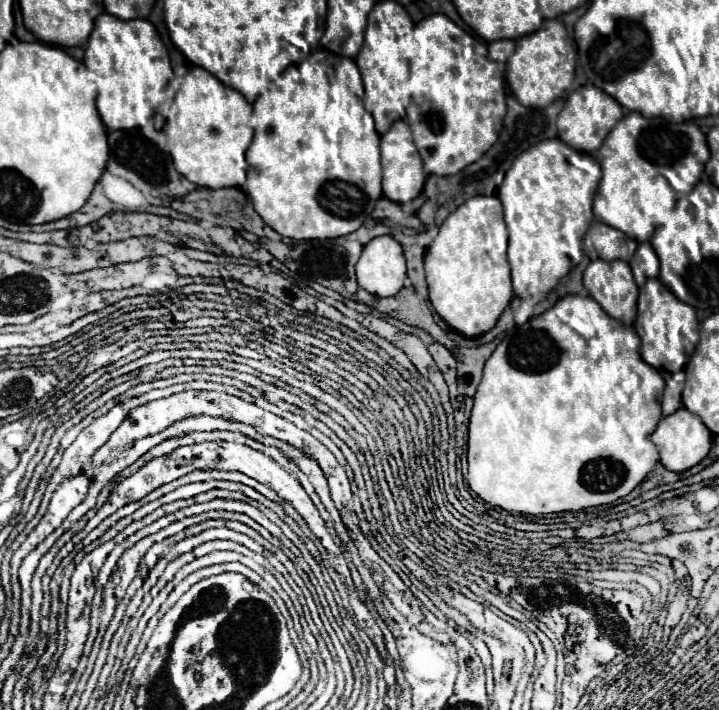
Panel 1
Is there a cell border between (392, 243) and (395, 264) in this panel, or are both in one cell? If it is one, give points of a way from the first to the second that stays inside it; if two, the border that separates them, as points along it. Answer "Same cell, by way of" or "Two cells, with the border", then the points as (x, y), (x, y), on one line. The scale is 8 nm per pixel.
Same cell, by way of (391, 254)

